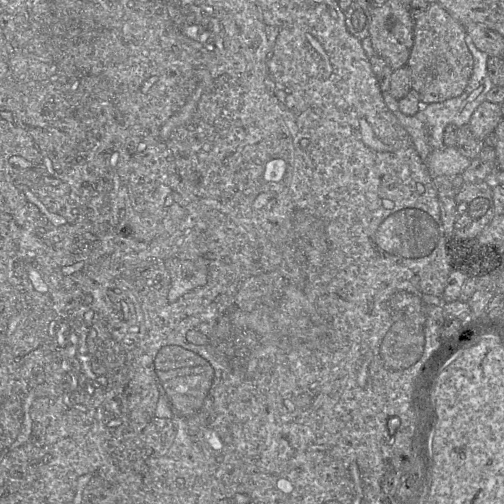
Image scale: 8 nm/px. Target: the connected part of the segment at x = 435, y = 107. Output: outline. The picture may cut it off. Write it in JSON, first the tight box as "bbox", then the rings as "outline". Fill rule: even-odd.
{"bbox":[382,33,494,160],"outline":[[[467,33],[465,42],[473,56],[474,66],[467,87],[460,96],[450,98],[443,102],[435,102],[423,105],[423,107],[415,115],[408,116],[400,111],[398,106],[399,100],[395,99],[389,93],[389,91],[382,93],[386,106],[395,115],[402,127],[407,131],[416,151],[423,160],[426,160],[427,156],[433,150],[445,147],[444,130],[449,124],[455,125],[458,128],[468,124],[476,108],[485,101],[487,93],[494,86],[487,70],[487,61],[489,55],[479,50],[475,46],[471,36]]]}

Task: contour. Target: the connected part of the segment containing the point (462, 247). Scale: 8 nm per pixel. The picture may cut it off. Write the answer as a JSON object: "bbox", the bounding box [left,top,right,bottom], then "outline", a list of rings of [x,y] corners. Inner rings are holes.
{"bbox":[448,238,501,277],"outline":[[[450,238],[448,249],[454,269],[469,277],[483,276],[501,264],[493,247],[482,246],[477,239]]]}

